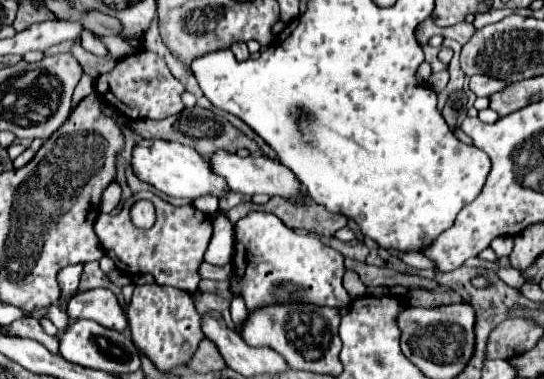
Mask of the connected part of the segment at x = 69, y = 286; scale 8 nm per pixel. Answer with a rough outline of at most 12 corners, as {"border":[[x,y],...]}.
{"border":[[82,265],[64,267],[58,273],[62,295],[58,309],[66,311],[62,301],[76,293]]}

